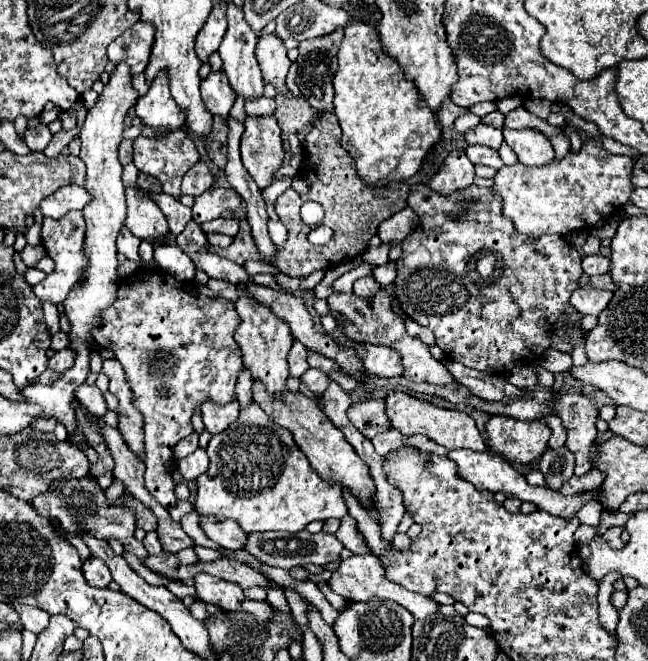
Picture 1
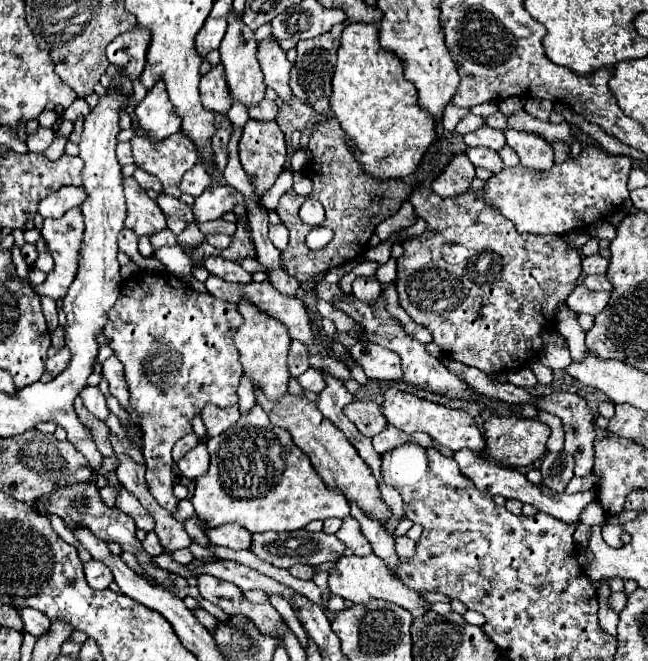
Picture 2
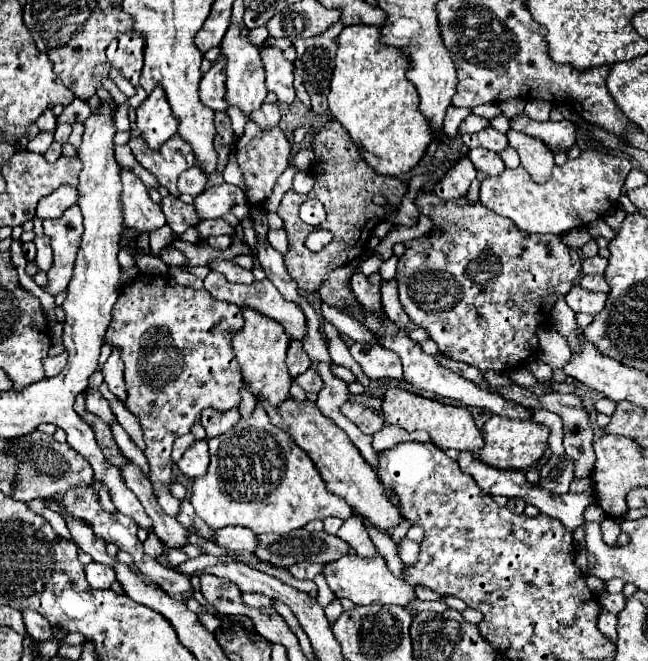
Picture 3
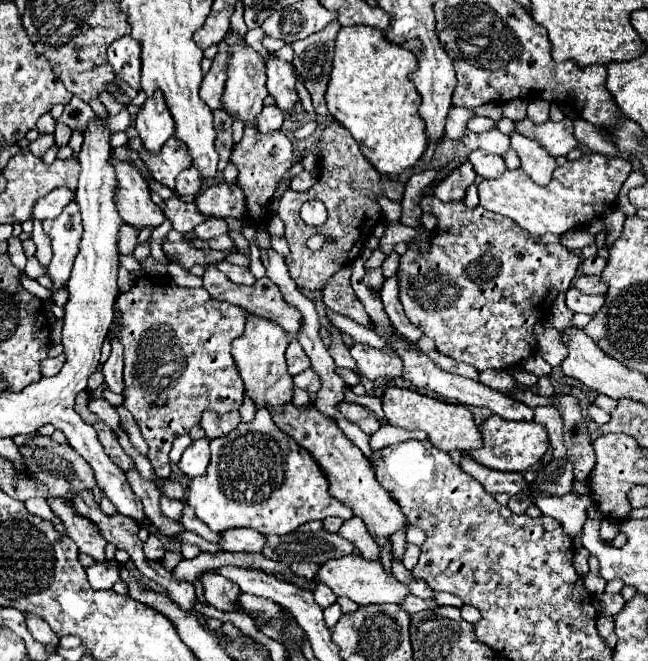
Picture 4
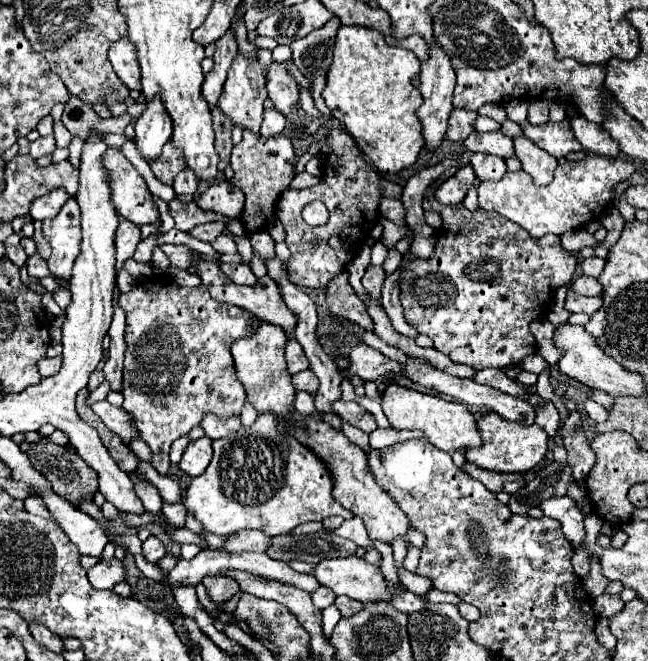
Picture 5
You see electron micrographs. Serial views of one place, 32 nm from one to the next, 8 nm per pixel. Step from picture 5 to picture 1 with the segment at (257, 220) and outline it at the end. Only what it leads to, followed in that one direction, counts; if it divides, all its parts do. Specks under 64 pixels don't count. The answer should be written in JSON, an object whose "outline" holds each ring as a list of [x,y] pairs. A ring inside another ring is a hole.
{"outline":[[[248,116],[240,150],[248,174],[256,180],[260,188],[266,188],[284,158],[280,126],[276,124],[276,118]]]}

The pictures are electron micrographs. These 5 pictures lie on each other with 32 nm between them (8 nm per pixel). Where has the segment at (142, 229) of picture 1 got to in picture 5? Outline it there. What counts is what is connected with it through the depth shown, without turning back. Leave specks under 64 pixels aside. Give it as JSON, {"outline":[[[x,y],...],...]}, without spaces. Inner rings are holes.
{"outline":[[[108,148],[104,166],[110,172],[112,202],[118,214],[136,226],[160,222],[158,206],[154,204],[144,178],[124,158],[124,154],[116,148]]]}

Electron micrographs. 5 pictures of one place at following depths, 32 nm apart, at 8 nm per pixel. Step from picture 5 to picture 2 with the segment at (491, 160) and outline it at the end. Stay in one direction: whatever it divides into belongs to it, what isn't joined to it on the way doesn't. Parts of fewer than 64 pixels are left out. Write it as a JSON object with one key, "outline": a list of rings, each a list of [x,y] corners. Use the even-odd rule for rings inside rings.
{"outline":[[[476,146],[476,148],[468,148],[466,154],[468,154],[468,158],[470,158],[470,162],[472,162],[474,166],[482,166],[482,168],[486,168],[486,170],[492,170],[494,174],[498,174],[498,172],[504,168],[504,164],[502,164],[498,152],[492,152],[490,148],[480,148],[480,146]]]}

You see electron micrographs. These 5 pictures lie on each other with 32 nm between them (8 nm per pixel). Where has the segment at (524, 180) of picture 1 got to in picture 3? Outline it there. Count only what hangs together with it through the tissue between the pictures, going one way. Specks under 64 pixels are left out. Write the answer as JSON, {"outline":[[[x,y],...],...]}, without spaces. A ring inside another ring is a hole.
{"outline":[[[586,148],[578,158],[574,158],[574,160],[568,158],[562,166],[556,166],[552,170],[552,176],[544,184],[536,184],[522,166],[518,166],[514,170],[506,168],[500,176],[492,176],[492,178],[486,178],[482,182],[480,200],[486,208],[492,208],[500,216],[510,218],[522,232],[562,236],[562,234],[566,234],[574,228],[588,226],[590,222],[594,222],[594,220],[602,218],[604,214],[608,214],[614,206],[618,206],[620,196],[626,194],[624,182],[626,182],[626,176],[628,176],[630,168],[632,168],[632,164],[626,156],[610,156],[610,154],[604,154],[602,150]]]}

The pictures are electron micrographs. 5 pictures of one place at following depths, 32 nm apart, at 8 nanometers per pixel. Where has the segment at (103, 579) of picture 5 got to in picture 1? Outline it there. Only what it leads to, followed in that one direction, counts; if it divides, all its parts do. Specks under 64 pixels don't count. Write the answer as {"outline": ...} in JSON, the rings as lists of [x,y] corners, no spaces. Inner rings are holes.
{"outline":[[[88,558],[82,564],[82,568],[84,568],[84,578],[88,580],[88,584],[92,584],[96,588],[106,588],[112,580],[108,566],[100,558]]]}

